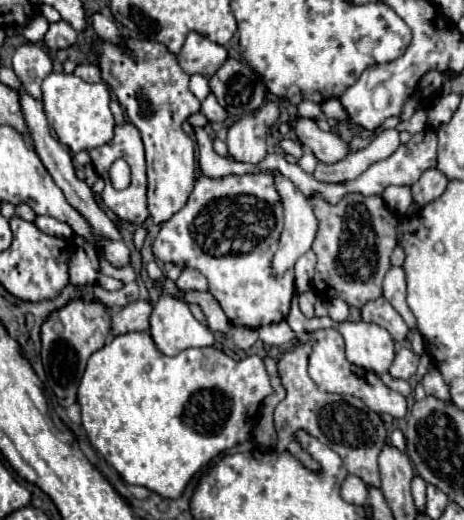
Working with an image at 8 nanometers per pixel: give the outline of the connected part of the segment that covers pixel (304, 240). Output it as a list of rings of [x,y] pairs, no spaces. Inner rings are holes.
[[[282,174],[276,176],[276,186],[284,202],[284,230],[278,250],[272,258],[272,274],[280,278],[286,270],[294,268],[296,260],[310,250],[316,236],[316,216],[308,198]]]

